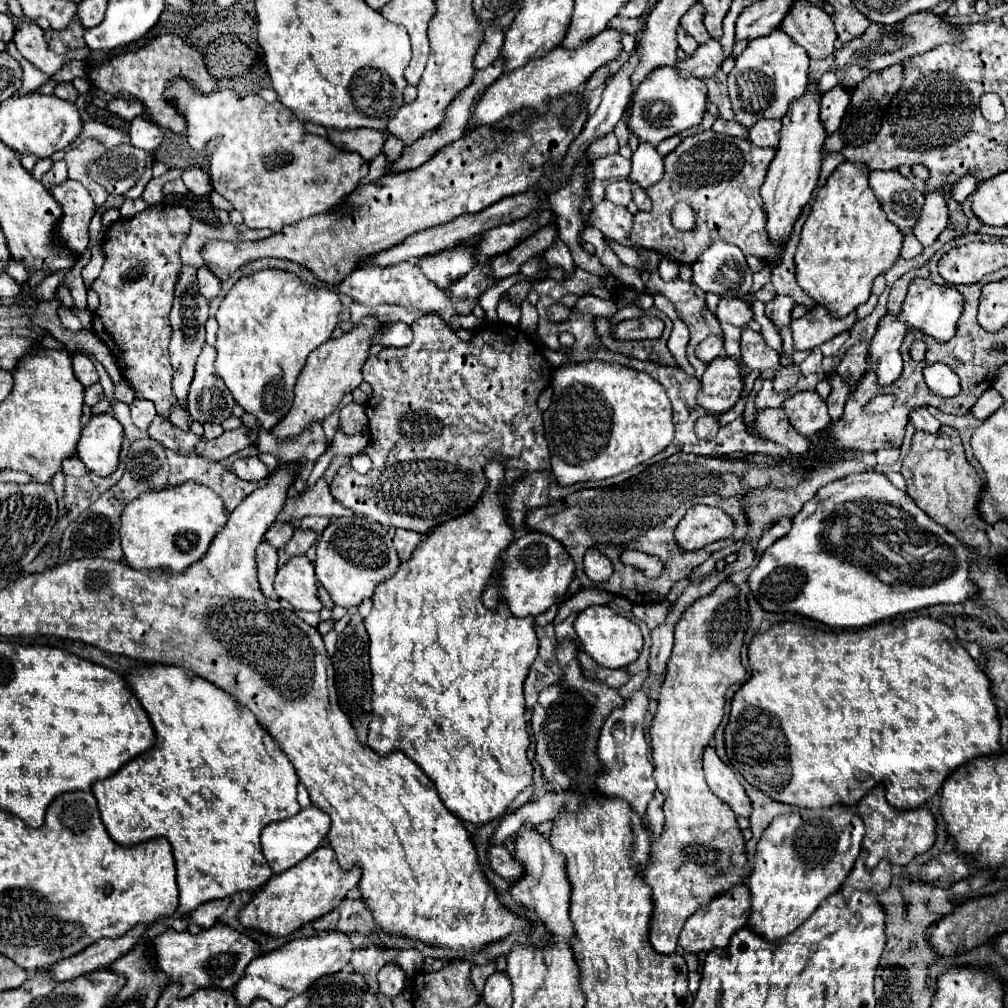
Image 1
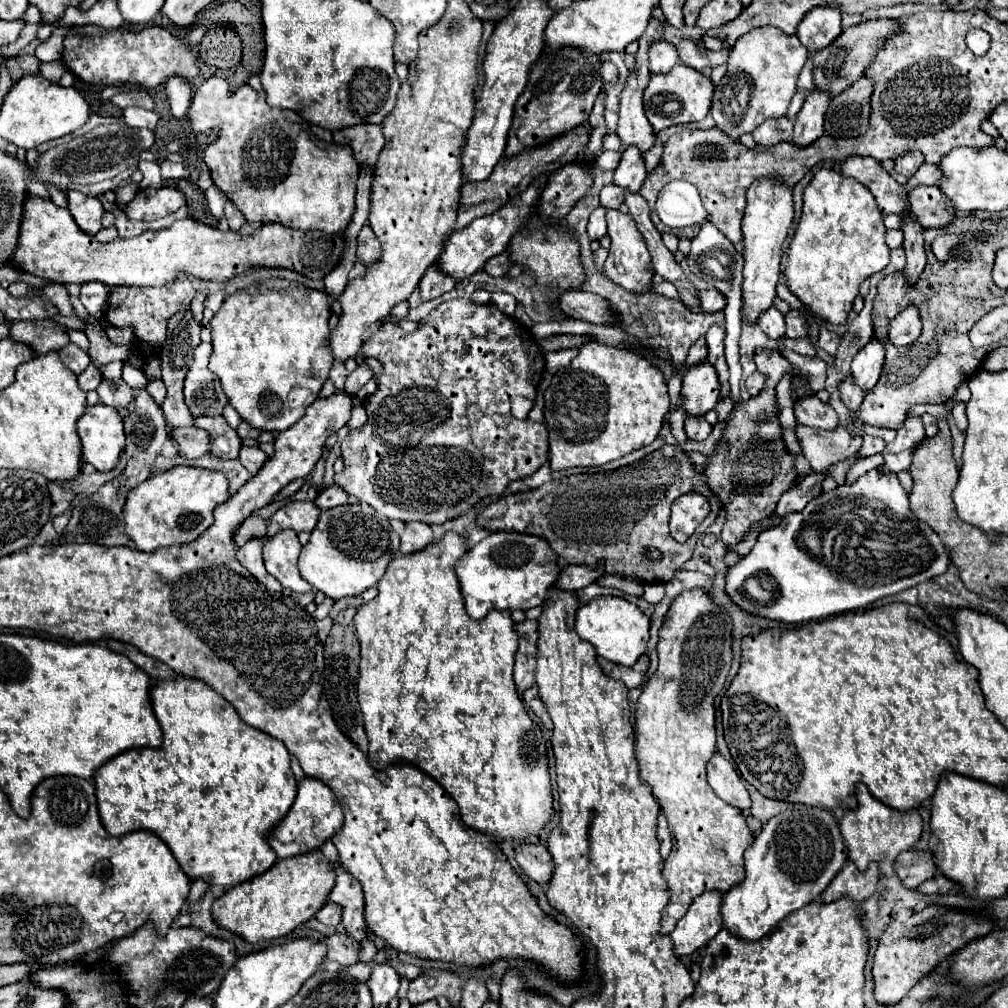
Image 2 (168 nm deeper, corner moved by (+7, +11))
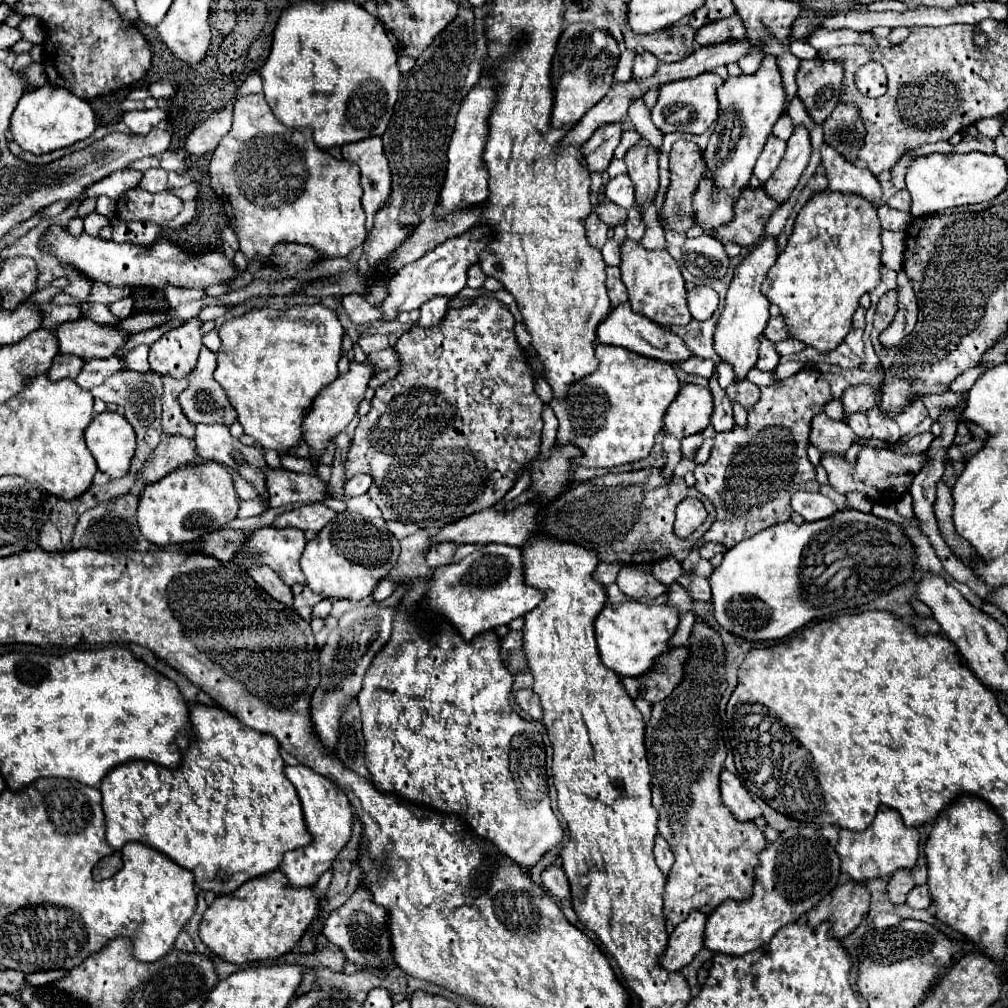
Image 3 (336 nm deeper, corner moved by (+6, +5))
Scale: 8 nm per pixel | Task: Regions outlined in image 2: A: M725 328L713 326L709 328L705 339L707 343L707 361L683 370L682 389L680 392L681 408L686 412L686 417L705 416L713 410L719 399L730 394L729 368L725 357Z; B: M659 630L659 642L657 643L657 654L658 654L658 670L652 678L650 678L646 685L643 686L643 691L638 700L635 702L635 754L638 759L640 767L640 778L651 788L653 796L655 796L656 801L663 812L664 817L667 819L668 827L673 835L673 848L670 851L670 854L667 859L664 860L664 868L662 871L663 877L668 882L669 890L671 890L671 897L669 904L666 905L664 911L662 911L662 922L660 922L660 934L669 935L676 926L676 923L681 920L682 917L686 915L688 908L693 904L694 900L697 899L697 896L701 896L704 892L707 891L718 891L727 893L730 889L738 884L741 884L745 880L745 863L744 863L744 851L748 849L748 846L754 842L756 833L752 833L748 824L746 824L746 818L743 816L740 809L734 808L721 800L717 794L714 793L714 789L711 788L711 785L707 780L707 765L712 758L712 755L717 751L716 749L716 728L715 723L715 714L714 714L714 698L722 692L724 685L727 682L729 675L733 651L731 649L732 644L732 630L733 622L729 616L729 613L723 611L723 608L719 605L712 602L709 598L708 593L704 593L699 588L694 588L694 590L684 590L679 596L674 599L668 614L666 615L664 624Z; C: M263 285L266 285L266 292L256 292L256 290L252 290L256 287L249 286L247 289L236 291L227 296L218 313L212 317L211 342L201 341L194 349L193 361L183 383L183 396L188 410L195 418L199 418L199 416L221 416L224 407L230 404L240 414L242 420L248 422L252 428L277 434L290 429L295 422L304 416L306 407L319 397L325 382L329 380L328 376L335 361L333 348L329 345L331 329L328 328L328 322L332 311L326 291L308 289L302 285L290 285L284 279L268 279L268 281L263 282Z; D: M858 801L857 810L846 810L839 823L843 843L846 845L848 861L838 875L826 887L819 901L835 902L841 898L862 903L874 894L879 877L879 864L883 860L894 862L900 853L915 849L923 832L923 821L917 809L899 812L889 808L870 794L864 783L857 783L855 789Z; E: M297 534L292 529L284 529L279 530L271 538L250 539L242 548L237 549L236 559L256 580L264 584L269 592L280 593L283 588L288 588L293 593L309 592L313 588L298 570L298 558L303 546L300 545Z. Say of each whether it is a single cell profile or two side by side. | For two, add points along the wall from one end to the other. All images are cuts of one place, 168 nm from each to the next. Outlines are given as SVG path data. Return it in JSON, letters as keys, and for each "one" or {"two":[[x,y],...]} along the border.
{"A":{"two":[[707,361],[717,376],[719,398]]},"B":"one","C":{"two":[[211,342],[212,351],[208,361],[208,368],[218,378],[229,403]]},"D":{"two":[[848,859],[860,871],[863,871],[872,862],[877,863]]},"E":{"two":[[262,539],[261,553],[264,567],[283,587]]}}

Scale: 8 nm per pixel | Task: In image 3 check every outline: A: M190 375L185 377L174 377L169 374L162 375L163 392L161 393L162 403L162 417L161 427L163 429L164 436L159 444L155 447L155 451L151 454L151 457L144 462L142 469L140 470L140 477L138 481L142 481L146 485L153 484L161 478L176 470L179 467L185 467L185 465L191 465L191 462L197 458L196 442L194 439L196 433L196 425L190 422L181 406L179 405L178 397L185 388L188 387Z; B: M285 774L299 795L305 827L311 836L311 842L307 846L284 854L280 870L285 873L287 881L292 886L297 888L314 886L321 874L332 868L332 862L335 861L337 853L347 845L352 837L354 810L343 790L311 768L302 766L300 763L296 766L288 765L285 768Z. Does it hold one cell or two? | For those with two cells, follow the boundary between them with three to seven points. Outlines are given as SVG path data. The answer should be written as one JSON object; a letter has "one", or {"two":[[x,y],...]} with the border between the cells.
{"A":{"two":[[164,435],[179,434],[193,438]]},"B":"one"}

